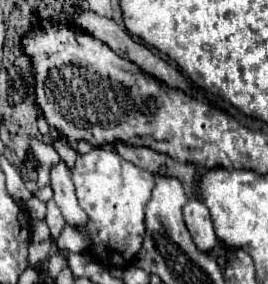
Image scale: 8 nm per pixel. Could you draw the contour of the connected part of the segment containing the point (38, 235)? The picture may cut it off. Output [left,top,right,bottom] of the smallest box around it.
[31,222,51,242]

